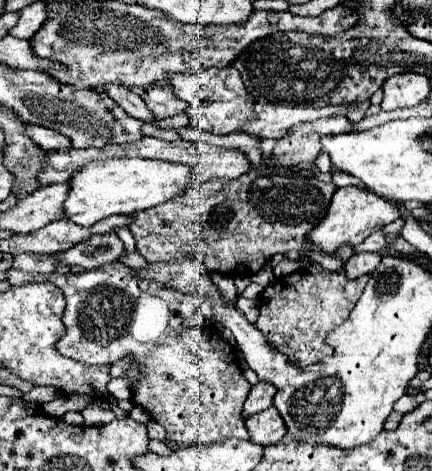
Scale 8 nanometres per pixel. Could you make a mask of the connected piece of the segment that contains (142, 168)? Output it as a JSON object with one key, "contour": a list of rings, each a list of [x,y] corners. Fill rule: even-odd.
{"contour":[[[108,159],[108,161],[96,161],[80,167],[74,171],[70,179],[70,193],[66,201],[62,203],[66,219],[78,223],[78,225],[94,225],[98,219],[110,217],[110,215],[132,215],[134,211],[142,211],[148,207],[156,207],[160,203],[166,203],[180,195],[190,185],[190,171],[182,165],[152,161],[152,159]]]}

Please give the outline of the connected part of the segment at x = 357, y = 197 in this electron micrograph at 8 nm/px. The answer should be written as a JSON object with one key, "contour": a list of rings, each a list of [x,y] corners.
{"contour":[[[340,187],[332,195],[330,209],[328,209],[326,217],[318,223],[318,227],[314,227],[308,233],[308,241],[312,245],[316,245],[322,253],[332,255],[342,245],[362,243],[370,233],[374,233],[376,229],[382,229],[384,225],[392,223],[398,217],[400,217],[400,211],[394,203],[366,191],[364,187]]]}

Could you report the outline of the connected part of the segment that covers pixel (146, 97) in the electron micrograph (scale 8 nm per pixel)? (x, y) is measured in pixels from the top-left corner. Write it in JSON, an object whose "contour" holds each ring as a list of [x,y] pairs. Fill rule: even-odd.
{"contour":[[[154,85],[154,87],[146,87],[146,91],[140,95],[142,101],[146,103],[146,107],[158,117],[158,119],[166,119],[166,117],[174,117],[178,113],[184,113],[186,103],[182,103],[182,99],[178,99],[172,91],[172,85]]]}

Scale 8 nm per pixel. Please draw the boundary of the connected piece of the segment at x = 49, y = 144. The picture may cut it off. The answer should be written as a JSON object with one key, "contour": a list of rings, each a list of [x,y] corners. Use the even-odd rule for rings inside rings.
{"contour":[[[26,125],[26,135],[42,149],[58,149],[62,151],[62,147],[70,147],[68,139],[62,139],[62,135],[58,135],[56,131],[50,131],[46,127],[40,125]]]}

